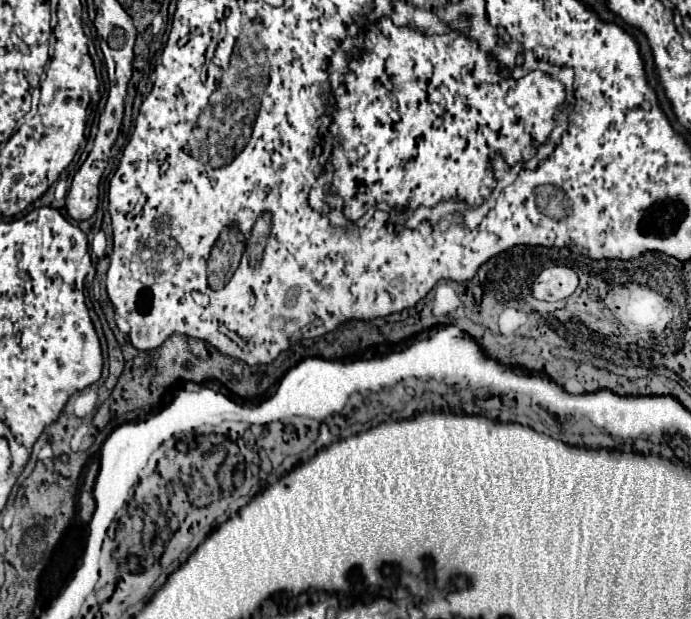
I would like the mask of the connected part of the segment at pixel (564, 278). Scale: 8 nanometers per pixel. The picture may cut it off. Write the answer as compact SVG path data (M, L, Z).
M567 266L545 268L531 286L531 296L545 302L557 302L571 296L577 288L577 274Z

